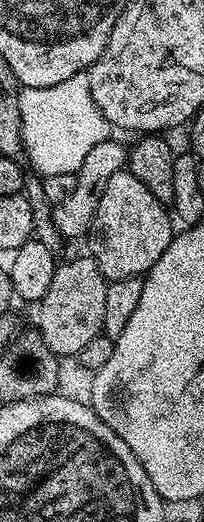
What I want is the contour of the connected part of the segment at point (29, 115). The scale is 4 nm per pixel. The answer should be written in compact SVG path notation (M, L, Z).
M77 73L64 83L52 87L23 88L20 93L22 116L22 147L24 157L30 160L35 174L43 178L77 173L88 159L88 151L107 136L106 121L90 94L90 79L86 73Z

